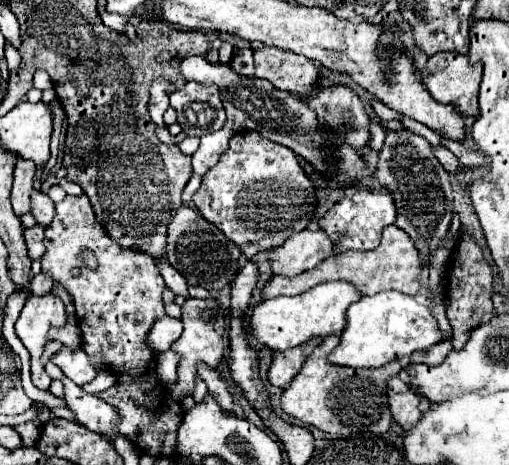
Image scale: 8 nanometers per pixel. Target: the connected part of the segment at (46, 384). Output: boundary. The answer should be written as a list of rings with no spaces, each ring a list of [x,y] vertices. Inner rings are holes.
[[[46,294],[46,296],[30,296],[26,300],[26,306],[20,312],[20,318],[16,320],[16,334],[20,342],[28,348],[32,356],[32,382],[40,390],[48,390],[52,384],[52,378],[44,372],[42,366],[42,352],[44,346],[50,342],[48,332],[52,328],[64,328],[66,326],[66,312],[60,298]]]

